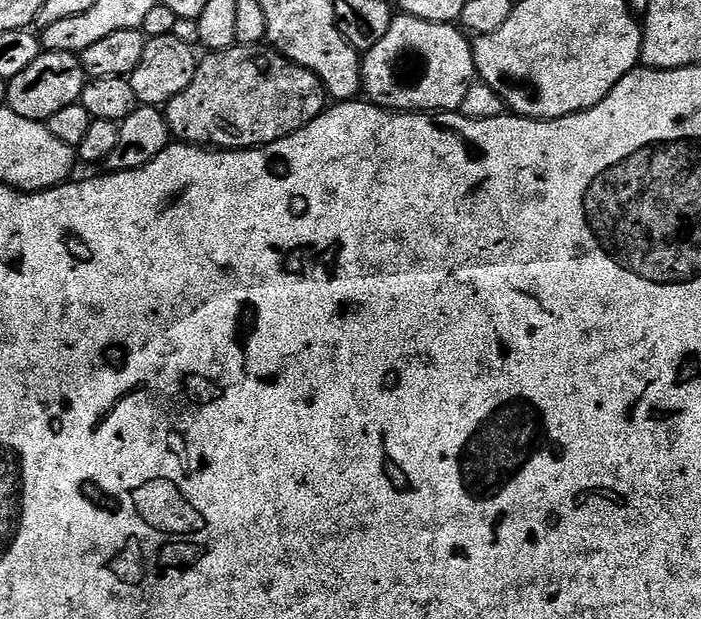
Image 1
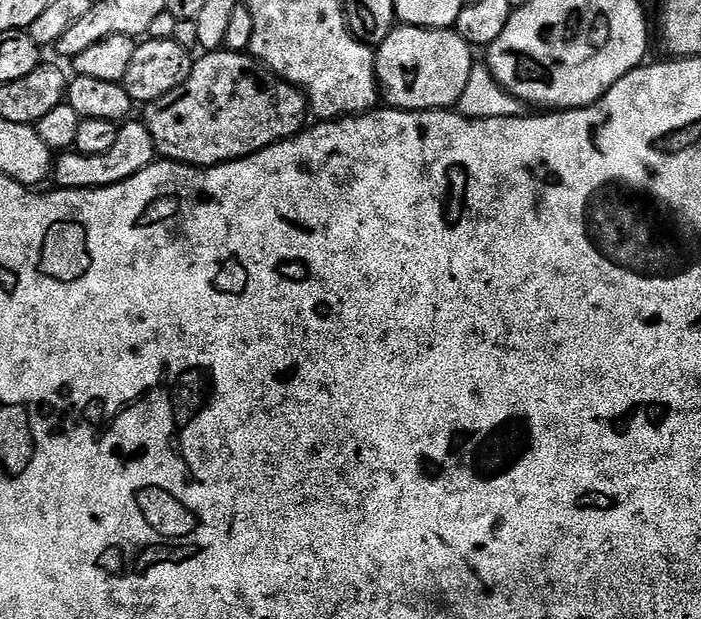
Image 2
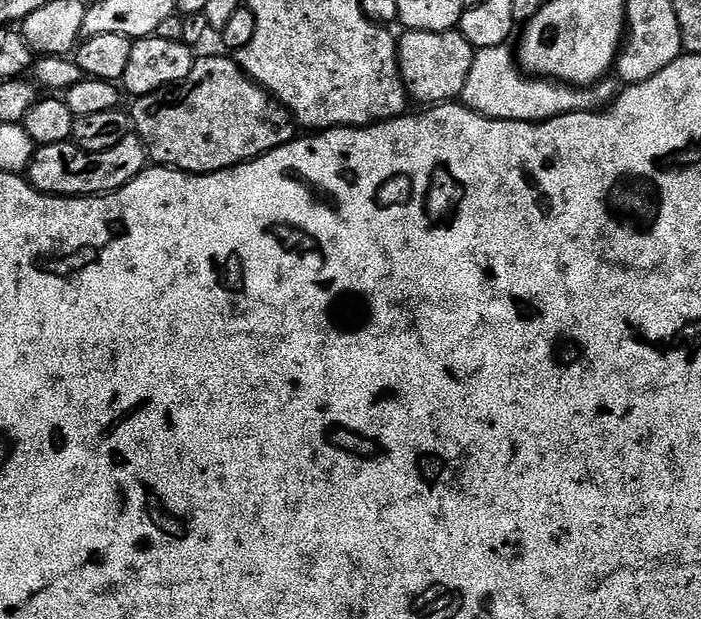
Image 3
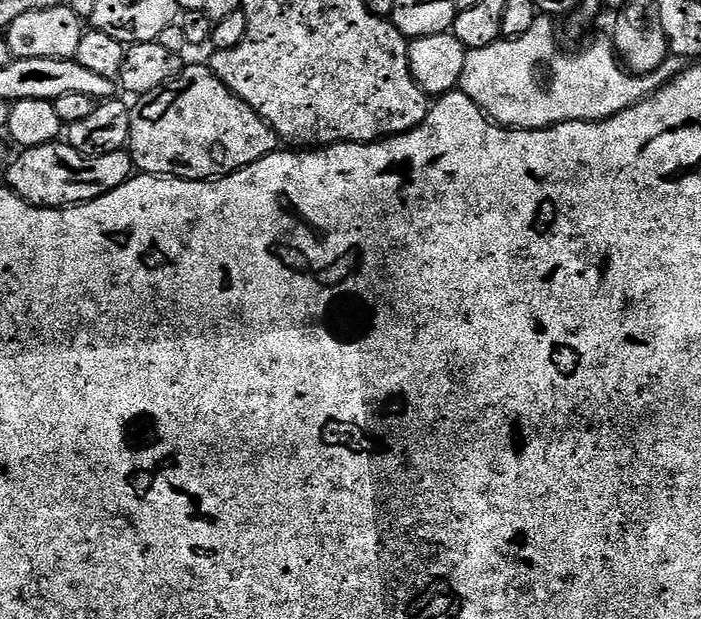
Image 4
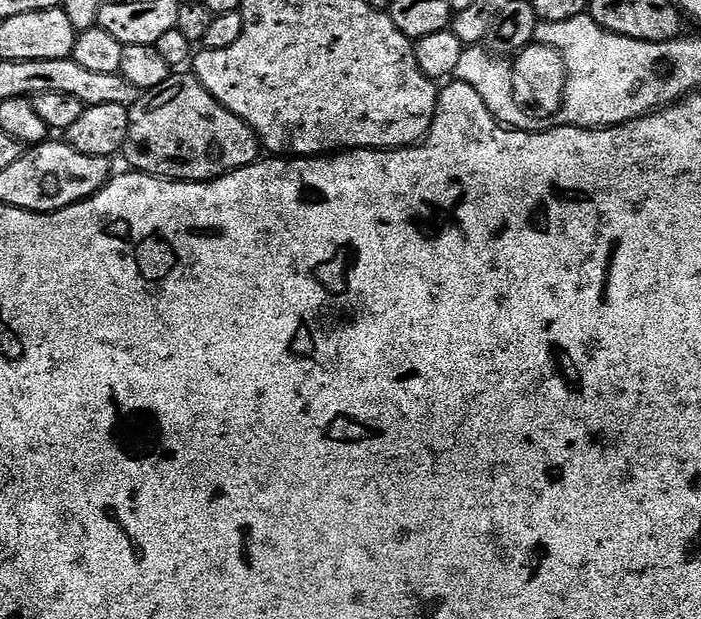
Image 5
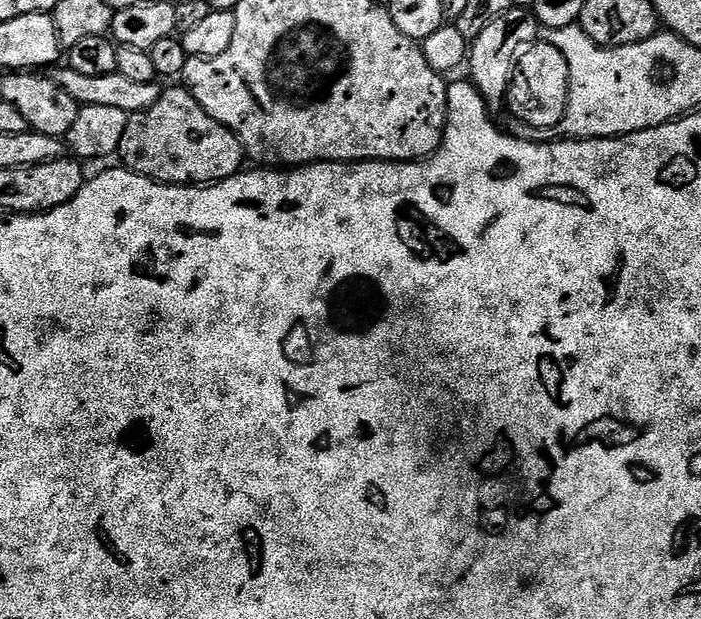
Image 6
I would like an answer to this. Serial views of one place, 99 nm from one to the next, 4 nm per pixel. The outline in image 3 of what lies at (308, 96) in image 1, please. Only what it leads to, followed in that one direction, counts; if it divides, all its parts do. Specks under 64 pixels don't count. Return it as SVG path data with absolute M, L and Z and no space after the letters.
M204 56L201 60L200 57L193 59L190 74L186 74L186 78L182 83L171 88L166 88L162 92L155 92L149 96L141 96L133 104L136 105L134 105L133 108L130 108L132 126L135 135L139 136L140 140L146 146L149 157L151 157L157 165L166 168L174 168L177 172L194 172L197 174L202 172L221 172L227 168L233 168L239 164L244 164L248 160L258 158L262 154L266 154L278 146L289 144L291 140L297 139L298 136L298 125L296 121L292 119L292 113L289 112L279 100L275 100L266 89L254 83L253 80L241 70L240 65L236 63L235 59L228 57L227 60L224 56Z

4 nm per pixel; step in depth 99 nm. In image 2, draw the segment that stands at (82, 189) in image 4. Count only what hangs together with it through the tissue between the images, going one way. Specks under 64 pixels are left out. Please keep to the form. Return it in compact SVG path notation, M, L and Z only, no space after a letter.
M132 118L120 124L118 139L115 140L114 147L111 150L106 150L106 154L82 154L75 150L61 151L53 159L50 180L51 183L54 182L53 185L56 188L105 188L106 186L114 186L134 174L138 174L138 170L150 166L157 159L157 156L154 138L150 138L150 130L144 124L143 119Z

